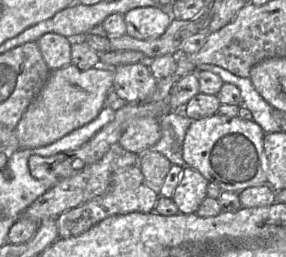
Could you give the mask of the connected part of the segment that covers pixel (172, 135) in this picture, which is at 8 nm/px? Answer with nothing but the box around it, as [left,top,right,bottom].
[149,110,192,169]

